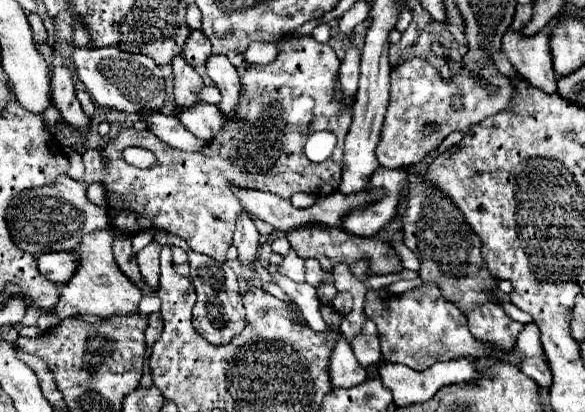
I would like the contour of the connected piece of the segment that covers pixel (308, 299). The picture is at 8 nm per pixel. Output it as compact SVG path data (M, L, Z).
M274 271L272 273L272 281L286 293L290 295L290 299L302 309L304 319L308 321L308 325L314 331L328 331L328 325L324 323L322 315L320 315L320 299L316 295L316 289L308 283L294 283L290 277Z

